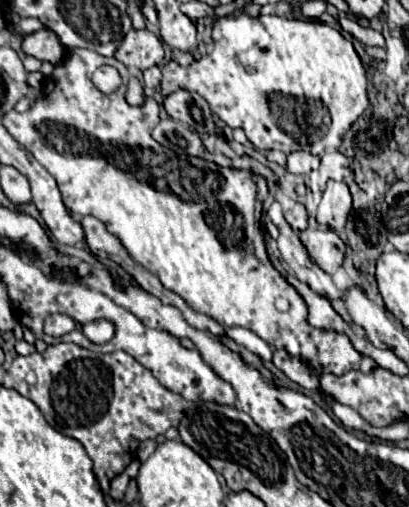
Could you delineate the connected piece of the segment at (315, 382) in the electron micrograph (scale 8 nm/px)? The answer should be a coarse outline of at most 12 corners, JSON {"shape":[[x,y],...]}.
{"shape":[[283,348],[272,362],[301,388],[321,390],[319,376]]}

